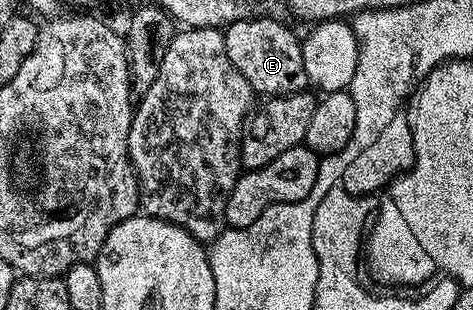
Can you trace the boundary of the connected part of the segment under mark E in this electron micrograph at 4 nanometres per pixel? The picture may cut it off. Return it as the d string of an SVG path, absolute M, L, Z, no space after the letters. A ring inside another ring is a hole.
M264 16L240 18L238 22L228 23L223 33L231 64L235 64L235 68L258 95L299 94L309 86L309 77L303 68L301 42L281 20Z

